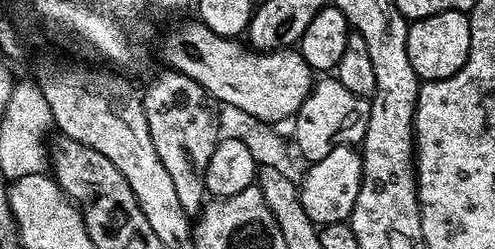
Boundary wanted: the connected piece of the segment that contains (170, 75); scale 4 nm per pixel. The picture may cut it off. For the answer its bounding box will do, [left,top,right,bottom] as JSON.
[142,68,218,215]

